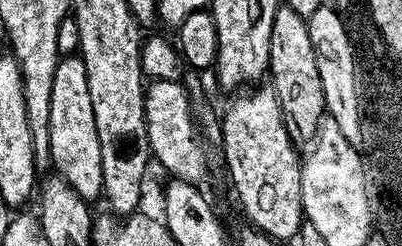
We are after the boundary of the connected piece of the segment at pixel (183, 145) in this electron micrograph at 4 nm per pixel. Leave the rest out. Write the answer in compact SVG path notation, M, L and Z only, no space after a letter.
M152 80L144 87L144 115L148 133L148 149L169 170L169 175L187 182L203 183L208 174L208 154L198 123L192 113L188 89L183 81Z

